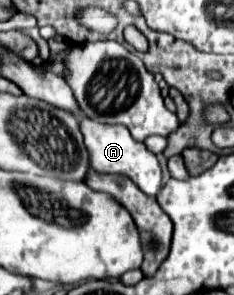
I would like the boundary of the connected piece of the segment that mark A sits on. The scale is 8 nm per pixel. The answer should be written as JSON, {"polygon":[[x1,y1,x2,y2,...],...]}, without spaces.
{"polygon":[[82,117,80,119,80,131,84,135,84,145,90,151,90,167,98,173,120,173,130,177,146,195,156,197,162,183,162,171,158,165,158,159,152,151,146,149,144,143,138,143,132,139,130,131,122,125,106,125,106,123,94,123,92,119]]}

